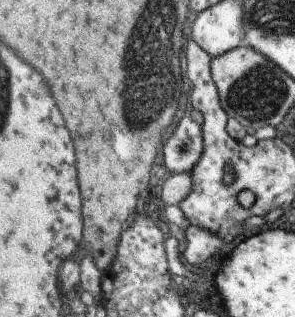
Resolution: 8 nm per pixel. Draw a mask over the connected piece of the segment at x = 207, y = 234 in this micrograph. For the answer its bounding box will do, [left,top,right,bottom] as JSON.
[184,224,226,267]

